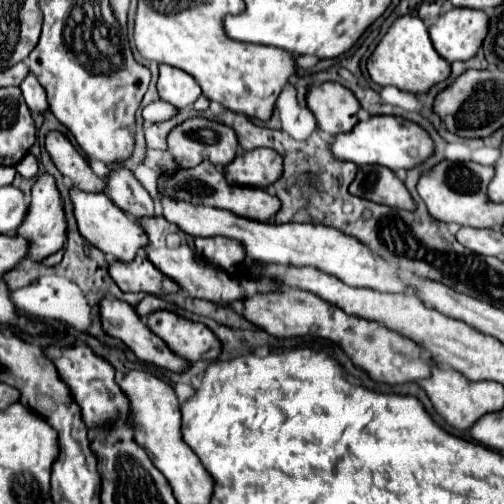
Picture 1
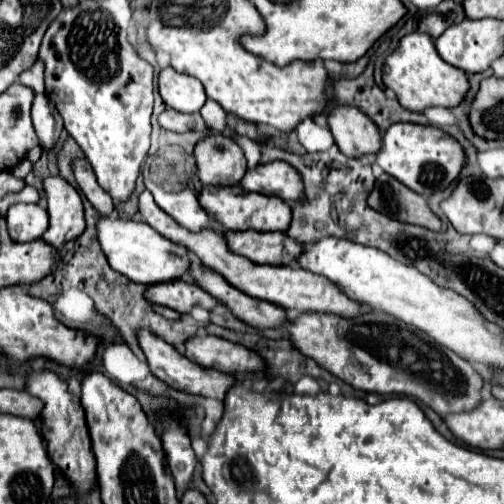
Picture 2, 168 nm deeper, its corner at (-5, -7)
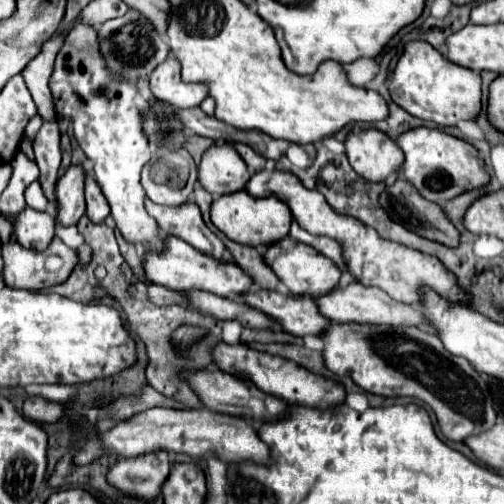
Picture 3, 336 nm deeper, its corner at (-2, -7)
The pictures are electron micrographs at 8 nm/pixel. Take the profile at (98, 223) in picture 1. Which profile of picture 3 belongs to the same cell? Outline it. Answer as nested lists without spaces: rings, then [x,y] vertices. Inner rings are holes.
[[[167,237],[165,239],[165,251],[161,255],[149,253],[145,255],[145,271],[147,277],[173,291],[211,291],[221,297],[237,297],[249,291],[253,285],[253,279],[233,261],[233,263],[217,263],[217,259],[209,259],[207,255],[201,255],[193,245],[185,243],[179,237]]]

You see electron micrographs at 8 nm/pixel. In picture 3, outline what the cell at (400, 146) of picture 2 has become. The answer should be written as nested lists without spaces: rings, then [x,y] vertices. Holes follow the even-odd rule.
[[[427,127],[411,129],[403,135],[399,135],[397,145],[405,153],[405,163],[399,173],[409,183],[413,183],[417,187],[417,191],[429,201],[443,205],[449,199],[453,199],[465,191],[479,189],[489,183],[489,175],[485,171],[483,159],[479,157],[477,149],[471,143],[451,137],[439,129],[427,129]]]

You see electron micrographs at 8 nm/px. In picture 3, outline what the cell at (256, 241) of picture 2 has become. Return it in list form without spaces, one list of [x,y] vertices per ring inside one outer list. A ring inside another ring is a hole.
[[[285,237],[279,243],[267,247],[265,261],[293,295],[309,295],[309,297],[325,295],[325,291],[331,291],[333,287],[337,287],[341,277],[339,267],[331,259],[325,259],[325,255],[321,255],[319,251],[313,251],[313,247],[305,243],[297,243],[291,237]]]

